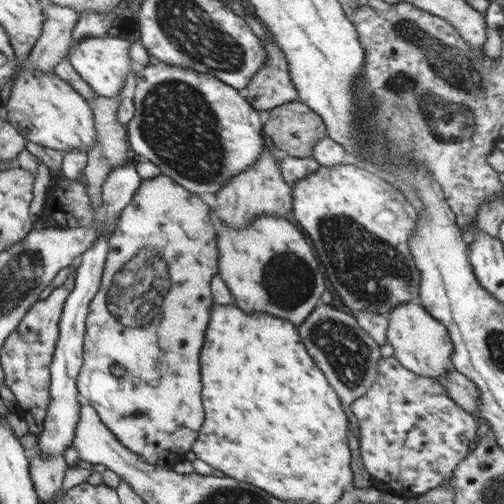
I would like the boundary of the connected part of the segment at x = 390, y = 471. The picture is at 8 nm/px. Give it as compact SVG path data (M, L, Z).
M380 357L378 378L370 390L351 404L358 419L360 433L360 452L366 471L376 480L378 489L383 492L426 494L428 490L444 484L454 475L458 464L467 457L470 446L477 439L479 424L446 394L446 389L432 378L418 376L403 367L394 357Z

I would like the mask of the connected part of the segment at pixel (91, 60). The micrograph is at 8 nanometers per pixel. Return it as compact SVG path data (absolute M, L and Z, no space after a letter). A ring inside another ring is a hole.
M104 36L84 38L78 44L71 44L67 59L76 72L95 90L95 93L106 98L116 98L122 92L128 76L132 76L130 64L130 43L126 39Z

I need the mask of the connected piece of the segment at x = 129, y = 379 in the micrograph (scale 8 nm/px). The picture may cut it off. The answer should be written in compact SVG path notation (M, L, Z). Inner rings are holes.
M163 173L154 178L142 180L138 190L132 195L132 200L122 209L118 217L120 219L108 239L109 251L101 276L100 288L88 306L83 342L84 360L77 376L77 389L80 391L82 400L97 411L101 421L120 440L122 446L142 456L147 464L172 470L170 466L184 460L184 454L190 452L192 444L197 442L198 430L202 427L206 416L201 402L203 386L200 351L204 346L205 332L210 322L210 310L216 303L212 293L212 282L213 277L218 274L218 262L221 256L218 250L216 223L208 204L202 202L192 191L186 190L181 183Z

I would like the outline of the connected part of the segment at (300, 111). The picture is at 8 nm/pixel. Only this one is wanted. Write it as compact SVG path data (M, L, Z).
M300 101L276 106L269 114L264 134L281 154L308 158L313 156L314 146L327 136L322 117Z

